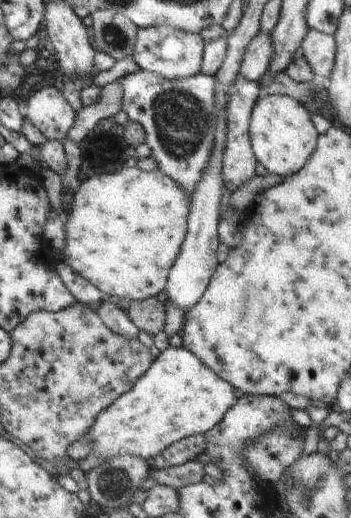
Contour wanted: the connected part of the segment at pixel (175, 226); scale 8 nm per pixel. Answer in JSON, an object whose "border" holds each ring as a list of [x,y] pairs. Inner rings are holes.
{"border":[[[121,167],[115,172],[98,174],[86,179],[82,179],[76,185],[76,191],[73,194],[71,209],[67,211],[68,217],[65,222],[65,246],[62,257],[63,262],[71,266],[75,274],[91,282],[95,288],[99,288],[104,294],[109,294],[111,300],[117,301],[121,298],[127,298],[131,301],[145,300],[149,297],[157,297],[161,290],[165,290],[168,283],[168,274],[181,250],[183,241],[188,231],[188,214],[190,213],[189,197],[181,190],[181,187],[172,178],[169,178],[161,169],[157,168],[151,172],[142,171],[139,167]]]}

